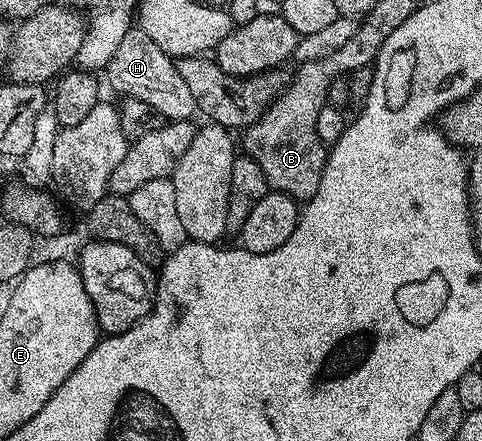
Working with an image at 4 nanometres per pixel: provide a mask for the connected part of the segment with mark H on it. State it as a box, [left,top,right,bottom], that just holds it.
[104,26,195,121]

